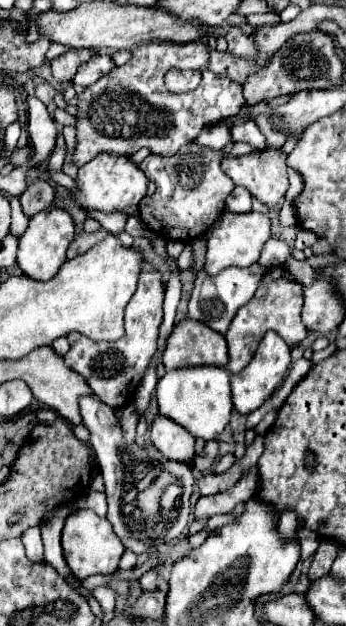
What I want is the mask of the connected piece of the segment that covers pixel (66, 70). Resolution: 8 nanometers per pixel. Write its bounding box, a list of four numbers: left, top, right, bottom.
[52,49,92,85]

